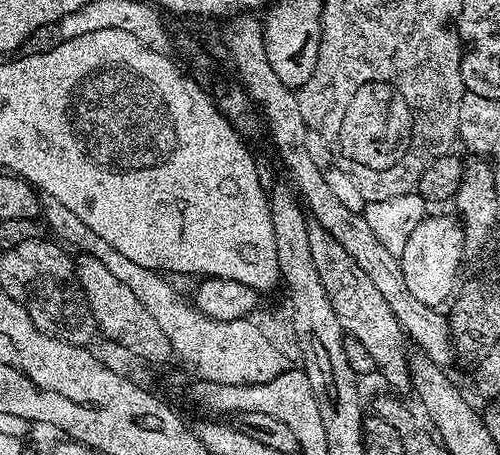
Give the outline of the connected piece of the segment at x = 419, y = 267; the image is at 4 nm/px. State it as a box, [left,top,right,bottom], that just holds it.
[399,217,467,307]

